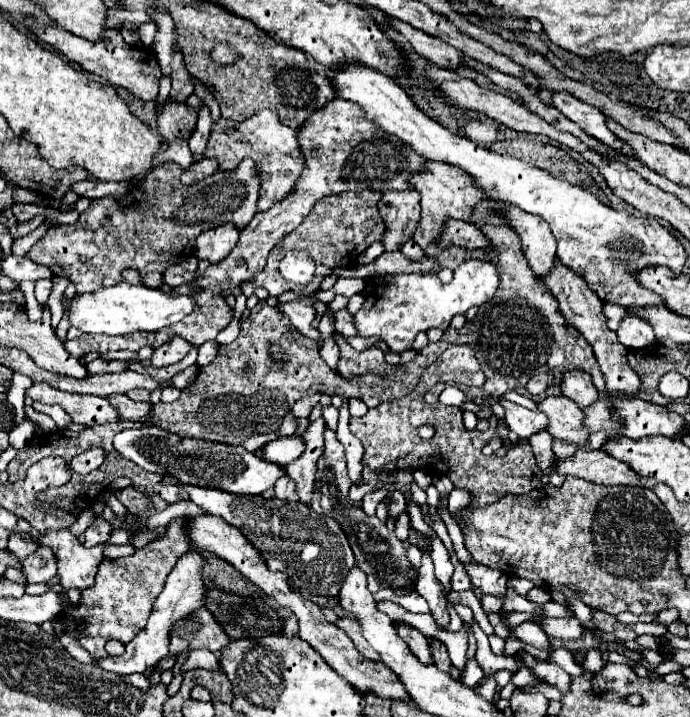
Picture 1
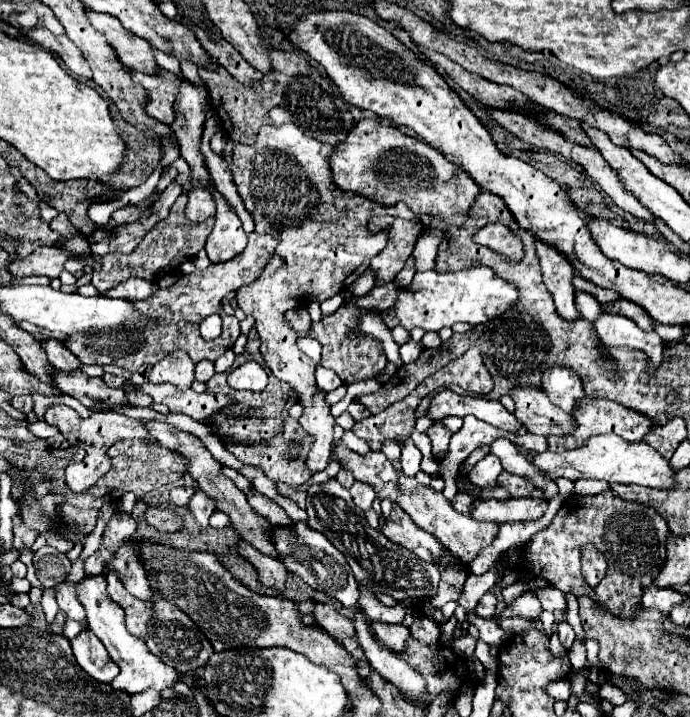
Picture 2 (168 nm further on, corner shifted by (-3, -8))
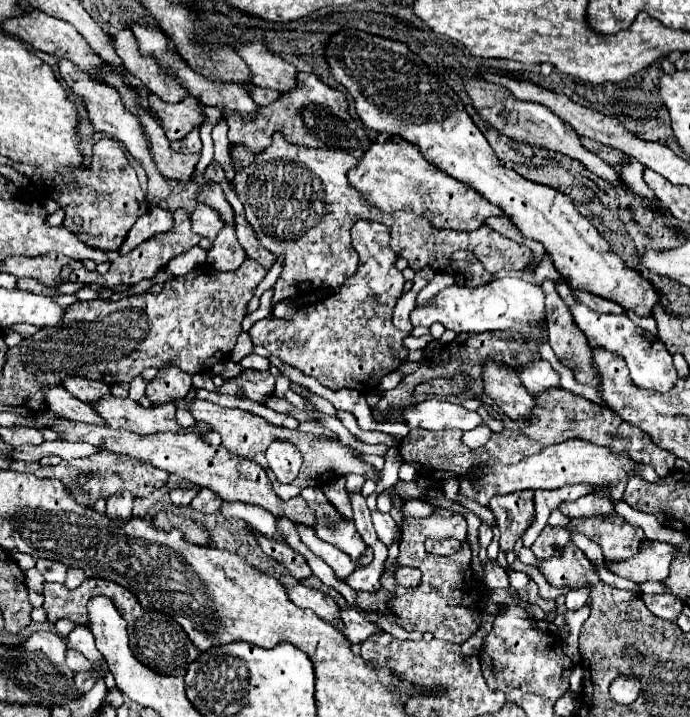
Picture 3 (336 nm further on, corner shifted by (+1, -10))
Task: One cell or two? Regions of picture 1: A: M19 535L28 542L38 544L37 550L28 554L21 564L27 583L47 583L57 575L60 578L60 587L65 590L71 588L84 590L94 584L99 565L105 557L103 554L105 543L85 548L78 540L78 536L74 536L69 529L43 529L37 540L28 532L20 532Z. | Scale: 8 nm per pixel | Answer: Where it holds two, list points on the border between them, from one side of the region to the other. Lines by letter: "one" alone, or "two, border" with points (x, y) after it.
A: two, border (38, 547), (45, 546), (53, 554), (57, 574)

